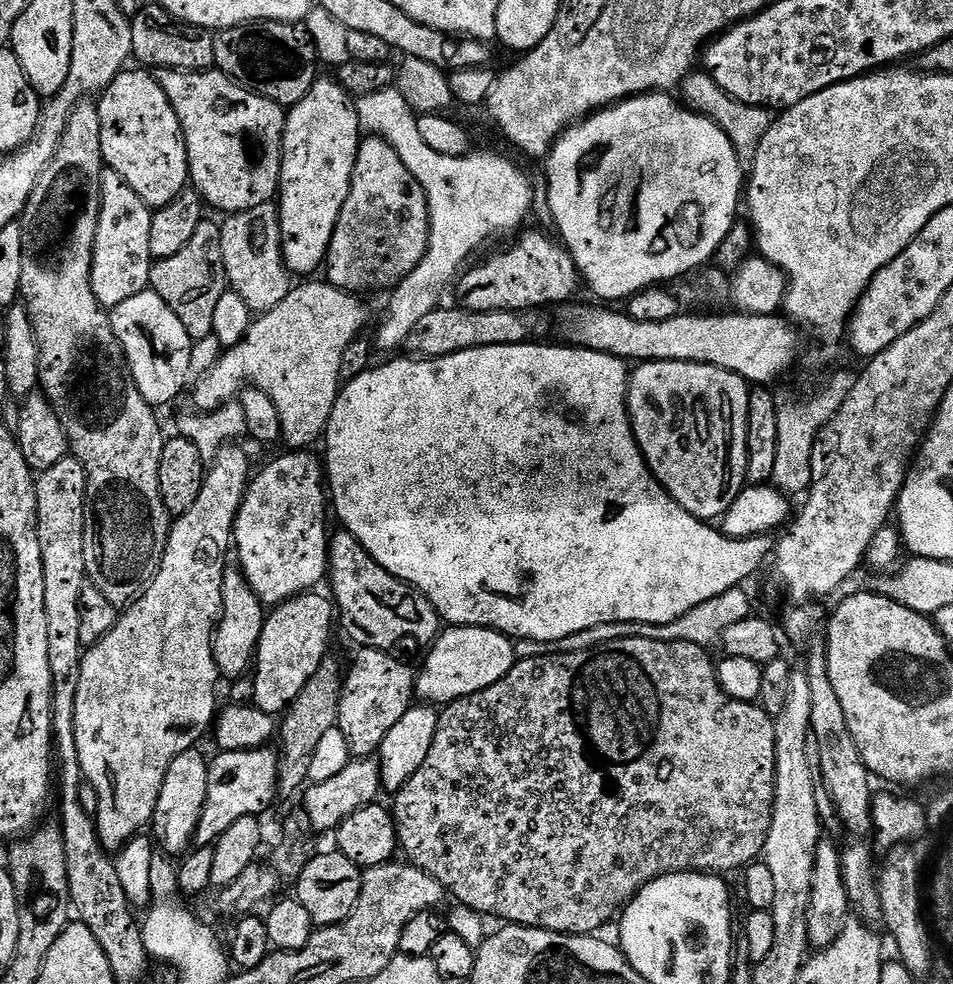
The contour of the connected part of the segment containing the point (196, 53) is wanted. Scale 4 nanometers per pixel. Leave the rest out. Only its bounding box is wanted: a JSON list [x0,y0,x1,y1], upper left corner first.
[131,2,216,72]

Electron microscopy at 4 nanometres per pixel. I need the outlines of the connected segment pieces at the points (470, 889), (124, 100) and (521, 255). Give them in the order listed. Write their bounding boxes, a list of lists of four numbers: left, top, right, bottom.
[[395,638,776,936],[98,70,189,210],[454,230,582,313]]

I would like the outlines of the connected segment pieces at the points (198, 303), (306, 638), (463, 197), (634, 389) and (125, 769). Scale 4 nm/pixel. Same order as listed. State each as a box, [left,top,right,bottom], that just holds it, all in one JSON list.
[[150,218,230,342],[253,590,334,718],[355,87,532,352],[628,360,750,522],[74,442,254,854]]

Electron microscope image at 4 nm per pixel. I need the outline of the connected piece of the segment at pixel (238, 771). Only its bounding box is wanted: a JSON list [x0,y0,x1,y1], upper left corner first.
[194,746,279,845]

